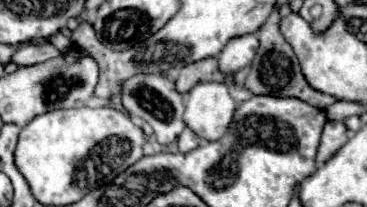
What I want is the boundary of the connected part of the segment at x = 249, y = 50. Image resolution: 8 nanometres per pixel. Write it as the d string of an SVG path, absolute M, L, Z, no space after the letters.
M254 33L230 39L218 57L220 59L220 71L236 73L236 71L248 67L256 55L258 45L260 45L260 41Z

